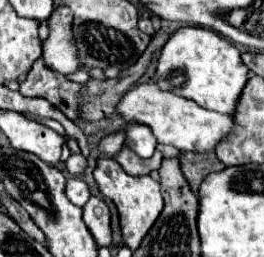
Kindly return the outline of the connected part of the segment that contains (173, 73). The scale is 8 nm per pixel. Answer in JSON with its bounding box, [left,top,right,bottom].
[156,26,248,114]

